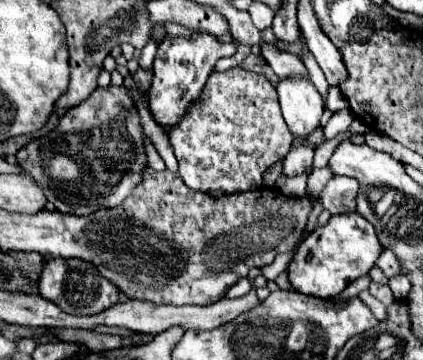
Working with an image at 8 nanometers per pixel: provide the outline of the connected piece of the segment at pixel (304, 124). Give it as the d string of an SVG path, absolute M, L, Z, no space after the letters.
M307 76L281 78L277 84L283 118L295 136L305 138L319 126L325 110L323 98Z

